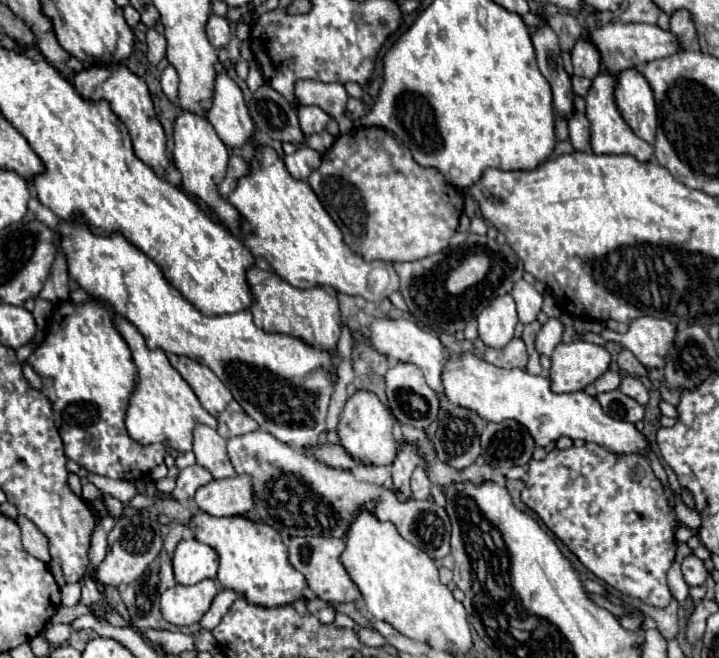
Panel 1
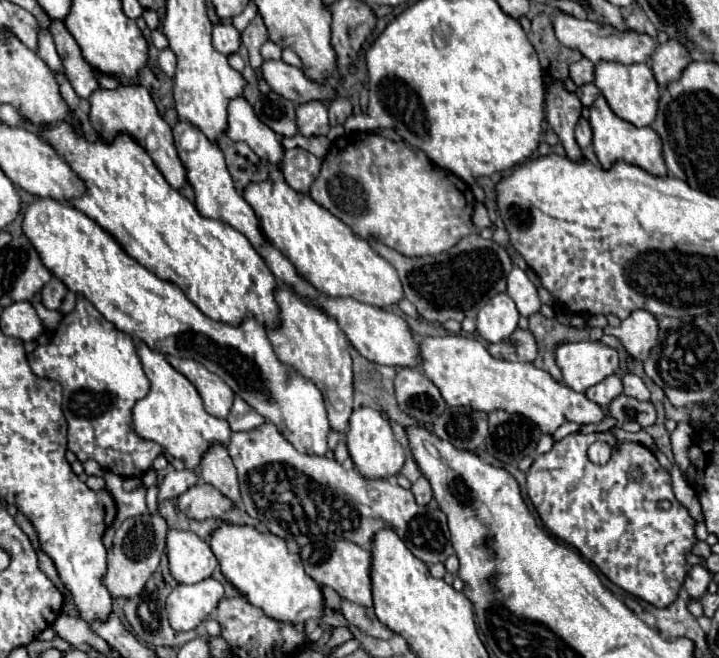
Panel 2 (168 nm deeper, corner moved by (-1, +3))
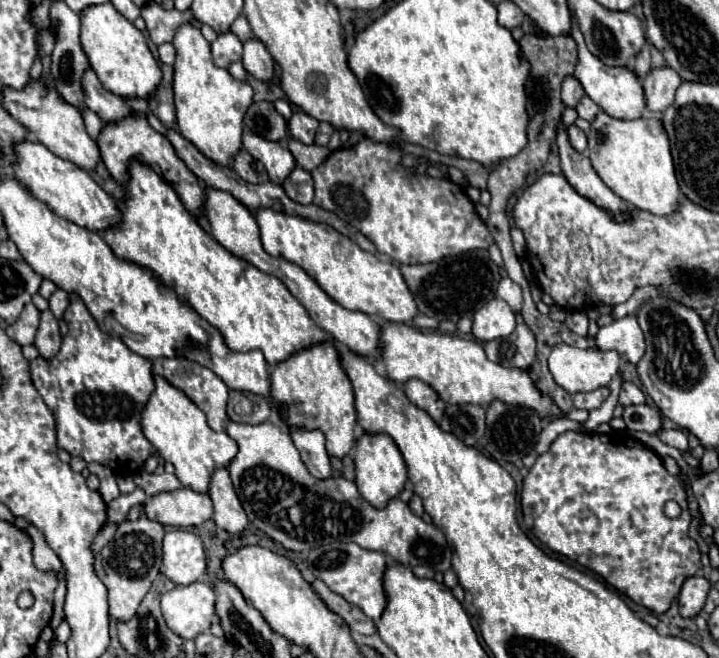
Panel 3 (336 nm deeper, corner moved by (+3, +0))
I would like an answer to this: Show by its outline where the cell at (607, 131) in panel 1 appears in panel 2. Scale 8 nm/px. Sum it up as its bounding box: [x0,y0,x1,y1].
[589,95,667,175]

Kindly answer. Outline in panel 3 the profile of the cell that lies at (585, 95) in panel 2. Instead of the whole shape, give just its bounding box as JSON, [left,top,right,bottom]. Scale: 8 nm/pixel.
[577,96,601,122]

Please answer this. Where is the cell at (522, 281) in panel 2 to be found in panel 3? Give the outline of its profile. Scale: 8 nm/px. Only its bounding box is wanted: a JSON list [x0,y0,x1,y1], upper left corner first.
[497,278,523,312]

